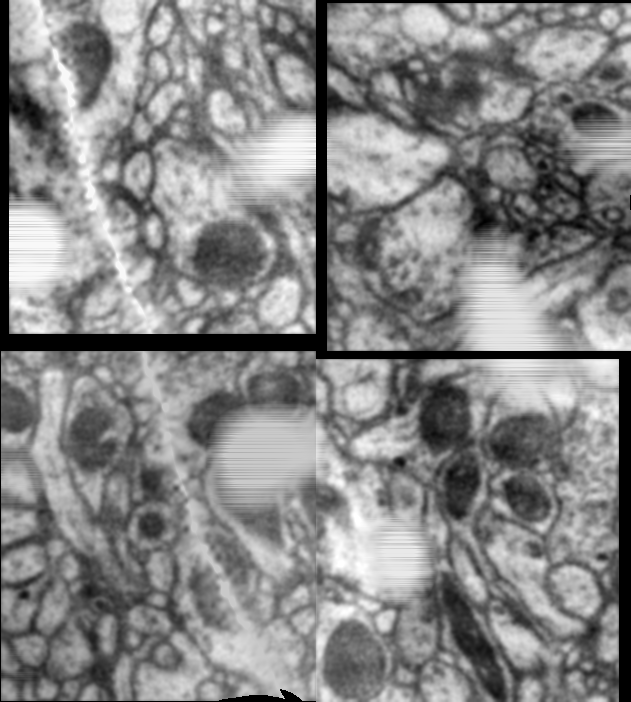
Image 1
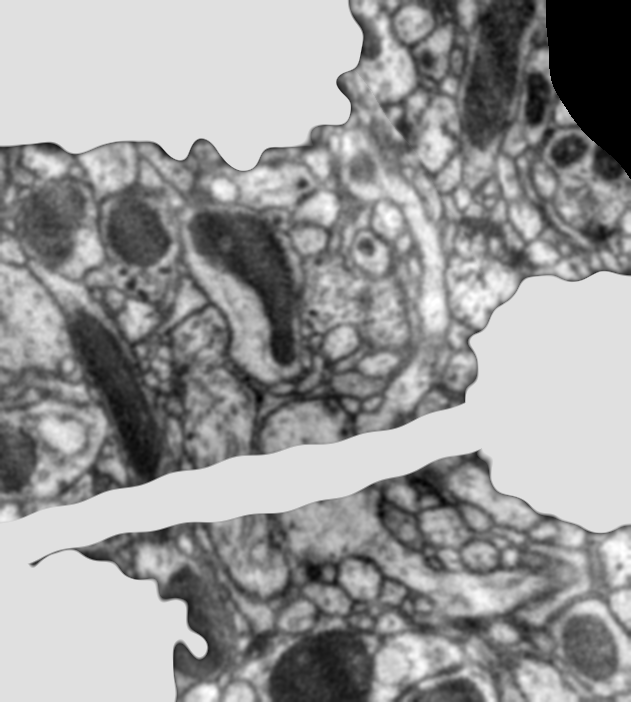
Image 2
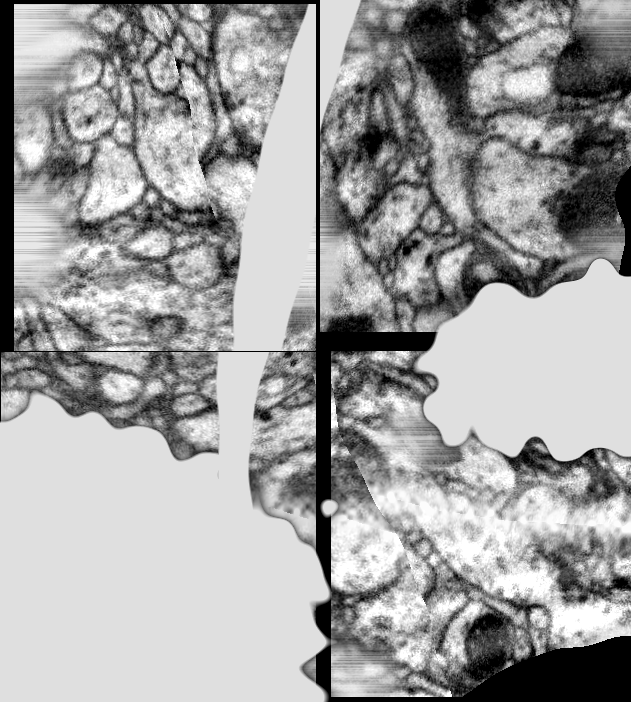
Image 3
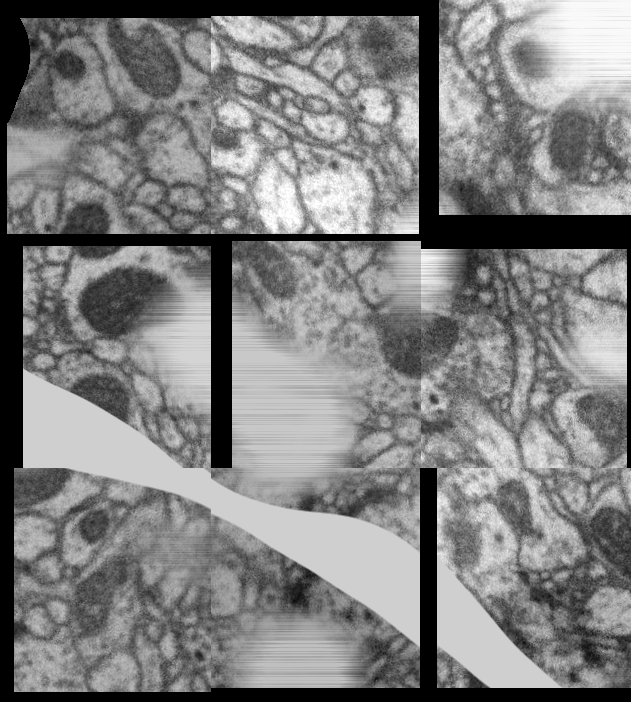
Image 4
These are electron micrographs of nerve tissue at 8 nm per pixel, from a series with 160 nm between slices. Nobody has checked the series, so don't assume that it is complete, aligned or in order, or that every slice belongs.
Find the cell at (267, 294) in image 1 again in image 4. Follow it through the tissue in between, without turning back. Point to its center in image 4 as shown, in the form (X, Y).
(378, 282)

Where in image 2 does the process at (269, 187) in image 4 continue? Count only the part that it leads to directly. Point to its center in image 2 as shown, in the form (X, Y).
(363, 174)

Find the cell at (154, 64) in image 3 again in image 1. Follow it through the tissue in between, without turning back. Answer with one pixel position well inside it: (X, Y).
(296, 80)

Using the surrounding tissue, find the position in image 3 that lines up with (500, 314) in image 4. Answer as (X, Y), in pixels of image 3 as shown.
(388, 175)

